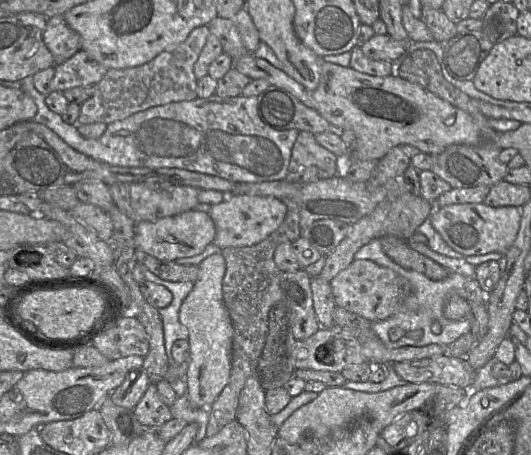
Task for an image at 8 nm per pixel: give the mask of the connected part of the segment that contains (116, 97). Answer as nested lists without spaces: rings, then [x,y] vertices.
[[[207,25],[197,27],[180,45],[160,53],[147,63],[136,67],[108,69],[103,78],[95,85],[94,94],[80,105],[77,125],[110,124],[151,107],[197,98],[194,65],[209,35]]]

